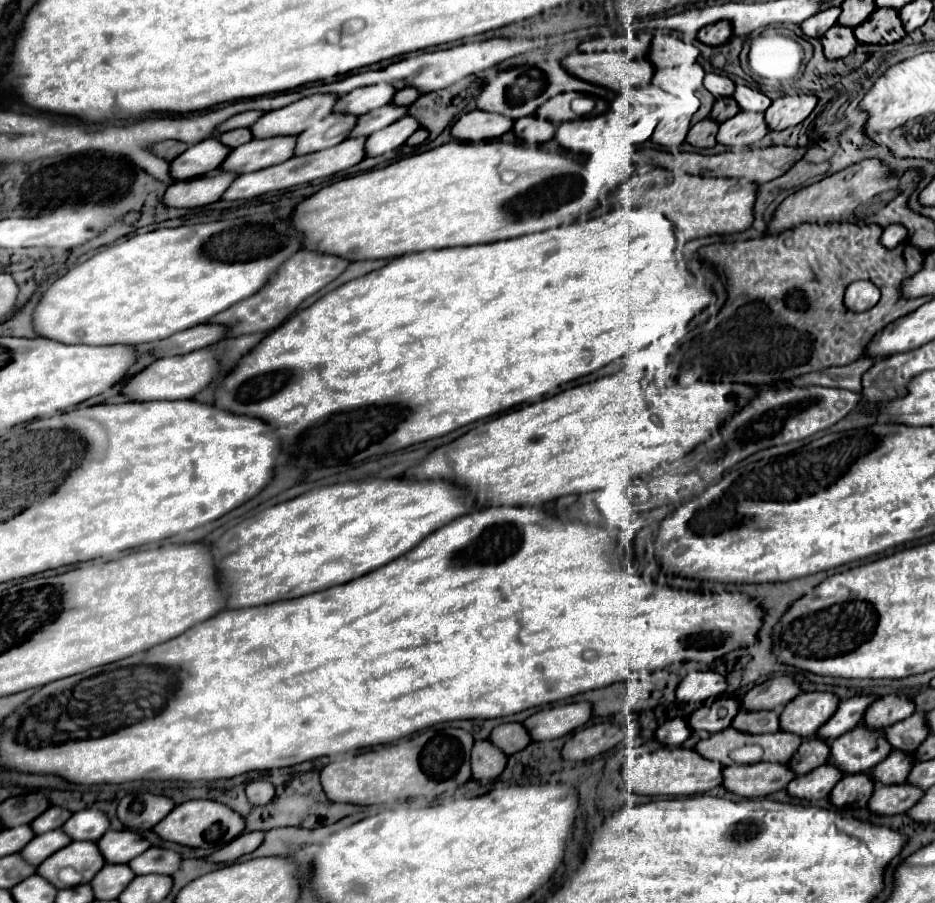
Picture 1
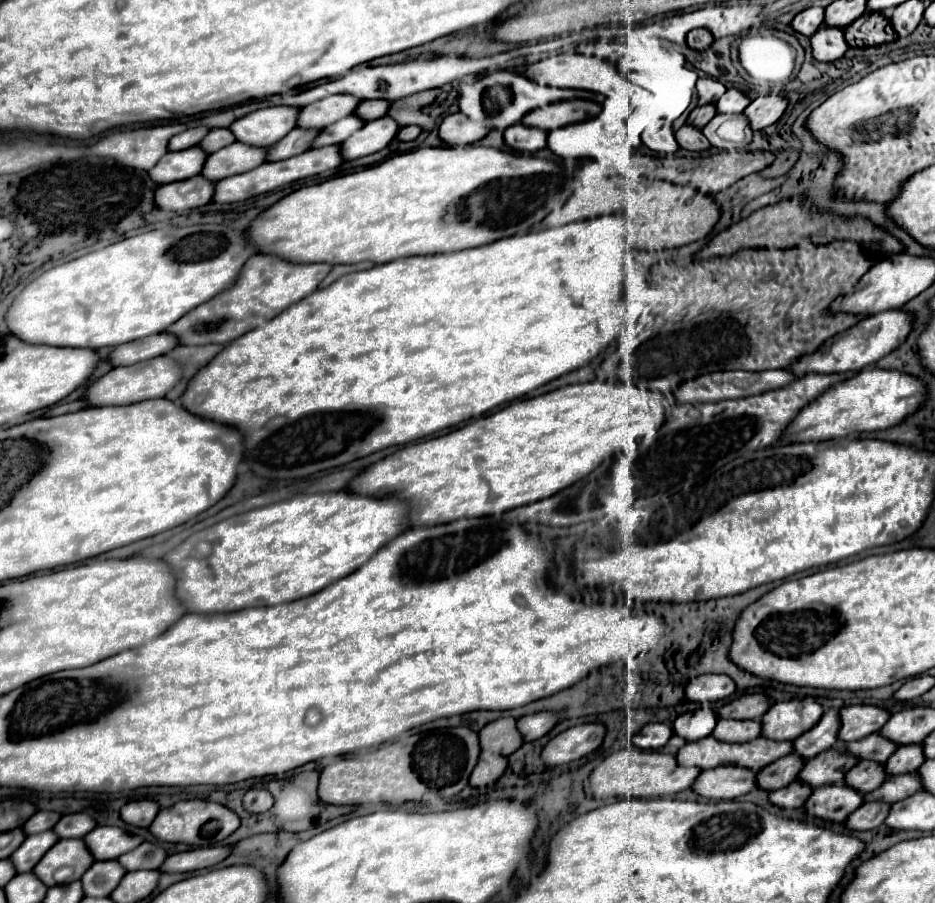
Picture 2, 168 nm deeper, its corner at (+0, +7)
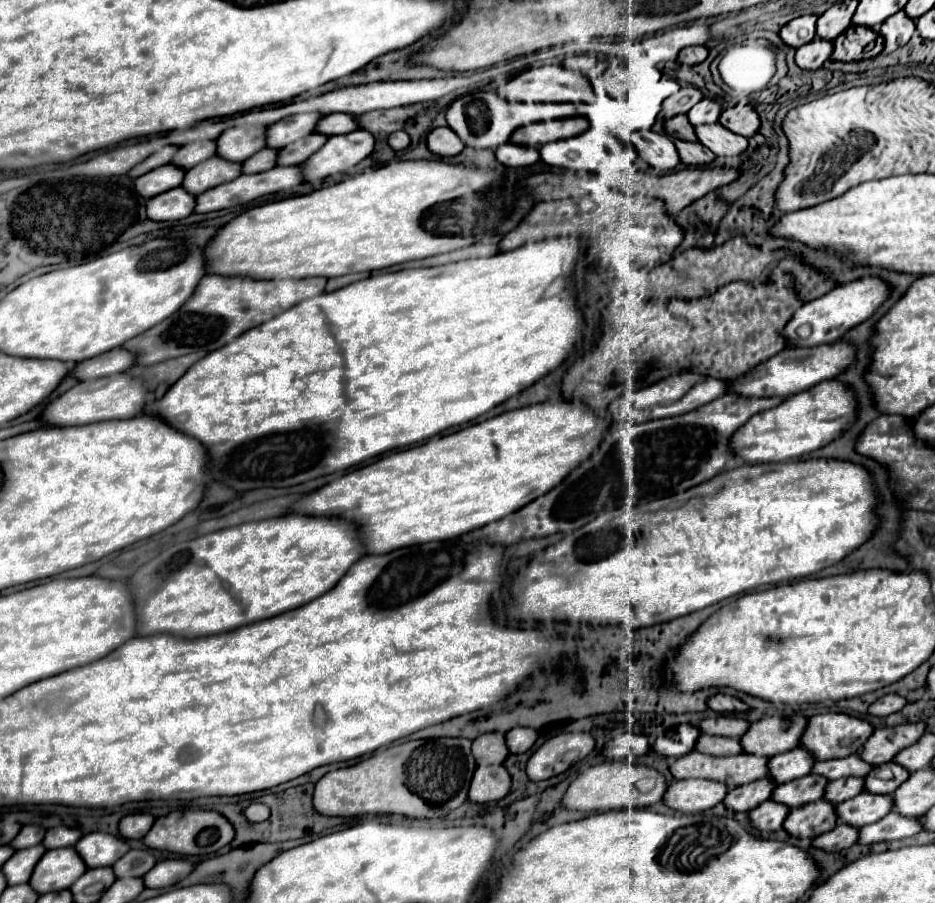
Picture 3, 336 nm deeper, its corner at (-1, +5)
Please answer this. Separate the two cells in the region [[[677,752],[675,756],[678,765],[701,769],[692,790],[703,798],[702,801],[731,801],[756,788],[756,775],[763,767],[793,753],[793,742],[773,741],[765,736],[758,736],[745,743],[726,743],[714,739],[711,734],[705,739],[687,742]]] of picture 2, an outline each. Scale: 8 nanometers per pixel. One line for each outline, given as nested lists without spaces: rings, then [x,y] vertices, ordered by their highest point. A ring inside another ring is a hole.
[[[713,734],[706,736],[705,739],[697,739],[687,742],[676,753],[676,761],[681,767],[696,767],[701,770],[713,769],[720,765],[737,765],[754,772],[761,771],[770,763],[774,763],[789,753],[793,753],[793,742],[773,741],[766,739],[765,736],[758,736],[756,739],[745,743],[726,743],[723,740],[716,740]]]
[[[720,765],[713,769],[701,770],[692,790],[702,797],[702,801],[731,801],[756,788],[756,775],[745,767]]]

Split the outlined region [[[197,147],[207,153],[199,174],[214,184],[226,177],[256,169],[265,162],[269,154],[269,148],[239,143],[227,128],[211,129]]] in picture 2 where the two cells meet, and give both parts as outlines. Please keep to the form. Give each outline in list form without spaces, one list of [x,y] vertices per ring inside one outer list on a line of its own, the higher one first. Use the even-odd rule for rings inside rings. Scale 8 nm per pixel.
[[[214,128],[207,133],[205,138],[201,139],[201,142],[198,143],[197,147],[201,147],[204,153],[210,155],[222,147],[226,147],[231,143],[235,143],[236,139],[234,138],[233,132],[227,128]]]
[[[236,141],[207,155],[199,174],[215,184],[226,177],[256,169],[265,162],[268,154],[269,148],[252,147]]]

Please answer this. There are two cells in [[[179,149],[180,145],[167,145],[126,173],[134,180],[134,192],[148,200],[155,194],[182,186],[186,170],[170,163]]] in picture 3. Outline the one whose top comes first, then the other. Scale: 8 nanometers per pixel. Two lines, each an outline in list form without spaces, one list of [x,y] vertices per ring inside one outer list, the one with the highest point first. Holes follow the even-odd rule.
[[[167,145],[156,151],[156,153],[153,153],[146,161],[139,163],[136,168],[131,169],[126,175],[134,180],[136,177],[170,162],[173,156],[178,153],[179,149],[180,145]]]
[[[167,162],[148,173],[134,179],[134,192],[144,200],[155,197],[155,194],[165,193],[175,186],[182,186],[186,170],[182,166]]]

